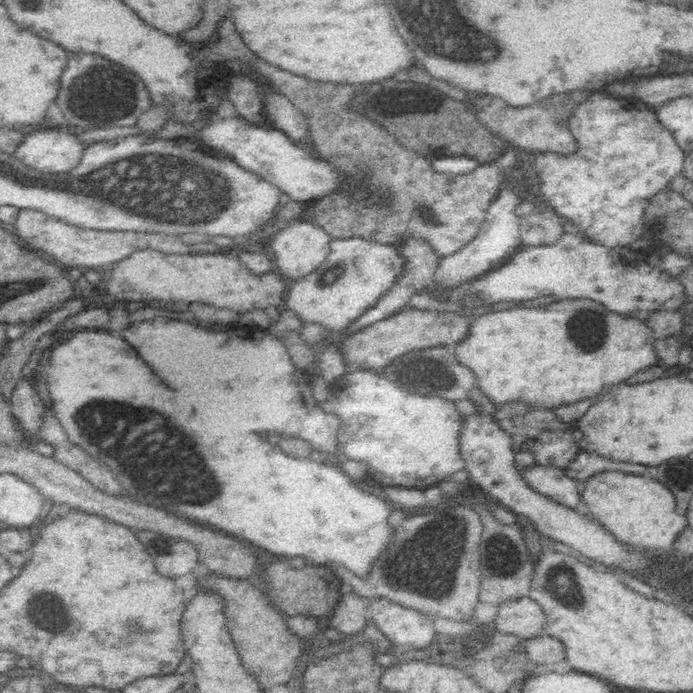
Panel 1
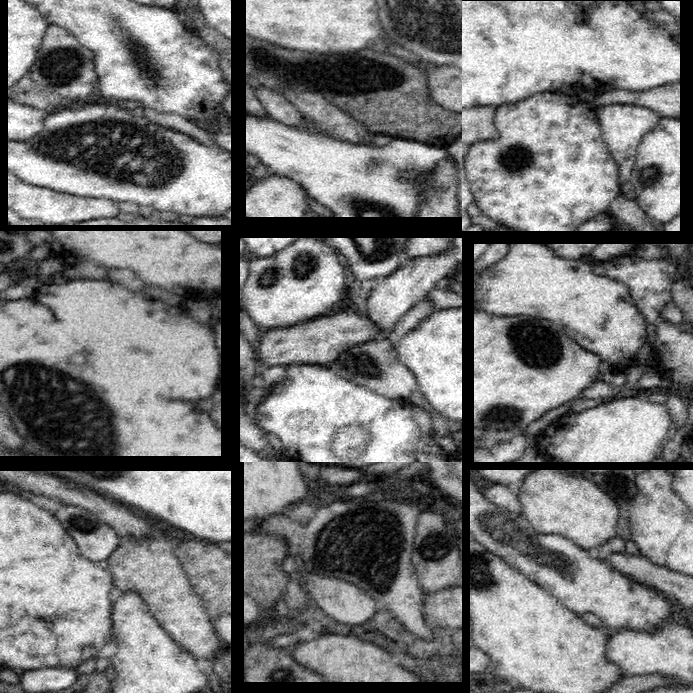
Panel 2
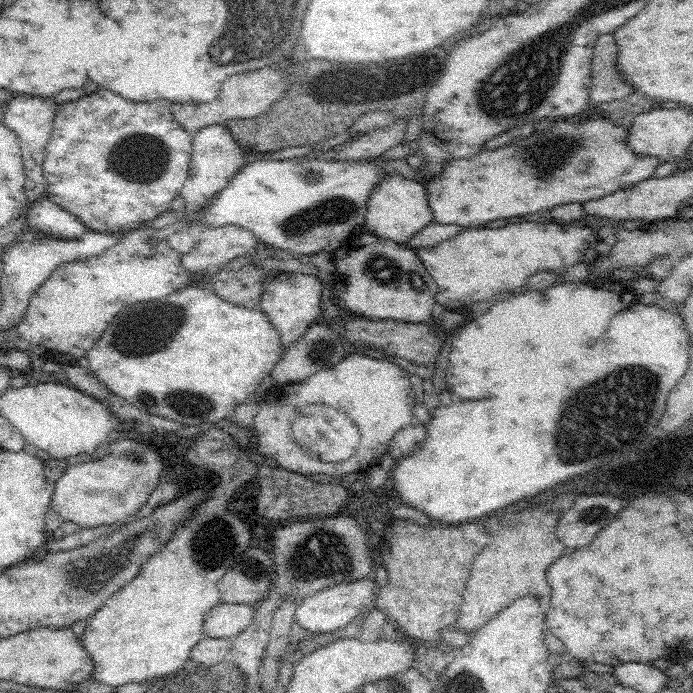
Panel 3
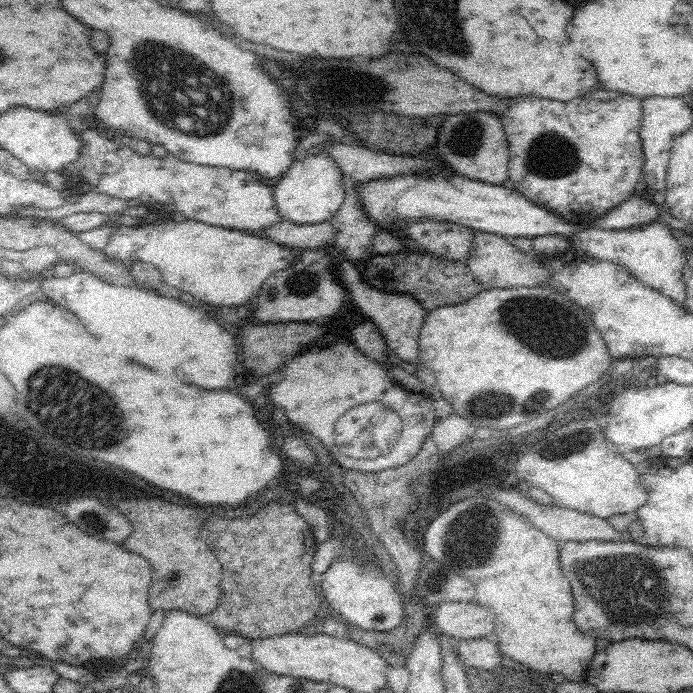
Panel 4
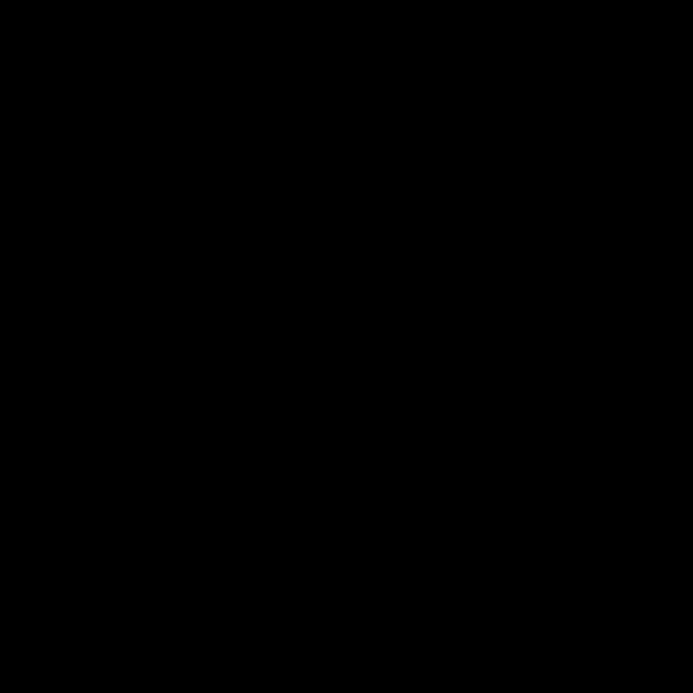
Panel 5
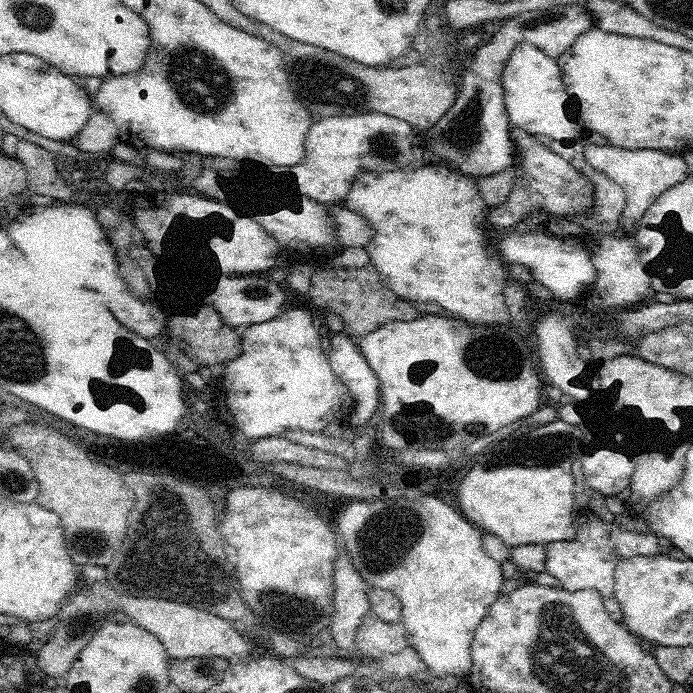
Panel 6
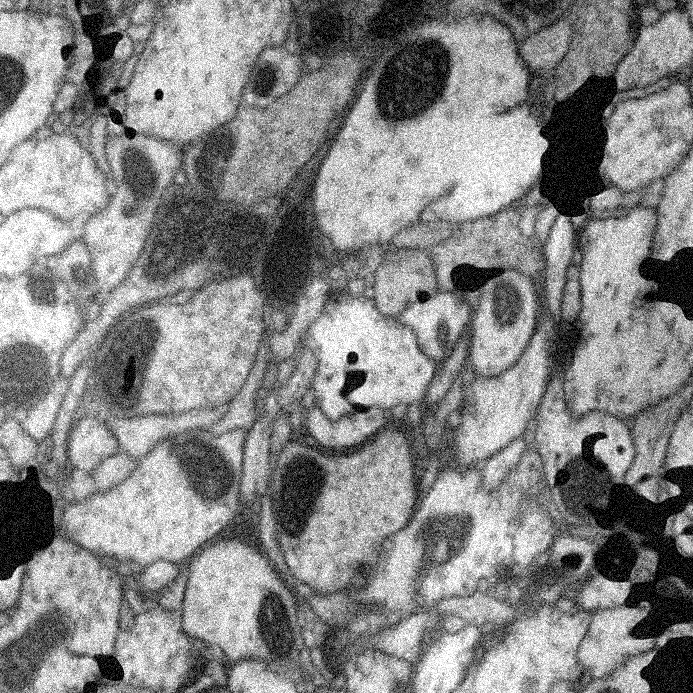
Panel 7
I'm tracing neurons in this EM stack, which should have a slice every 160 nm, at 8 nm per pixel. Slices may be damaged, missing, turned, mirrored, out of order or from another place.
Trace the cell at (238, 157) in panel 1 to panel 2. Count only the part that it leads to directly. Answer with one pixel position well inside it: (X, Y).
(378, 207)

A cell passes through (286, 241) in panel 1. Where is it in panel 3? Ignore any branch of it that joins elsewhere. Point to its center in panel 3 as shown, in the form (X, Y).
(397, 208)

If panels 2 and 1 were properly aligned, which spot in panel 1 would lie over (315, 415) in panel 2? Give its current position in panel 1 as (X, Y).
(373, 419)

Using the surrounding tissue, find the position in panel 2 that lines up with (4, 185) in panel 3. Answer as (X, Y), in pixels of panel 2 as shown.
(651, 187)

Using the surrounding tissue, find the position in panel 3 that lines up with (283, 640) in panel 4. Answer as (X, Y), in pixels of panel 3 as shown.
(409, 640)

